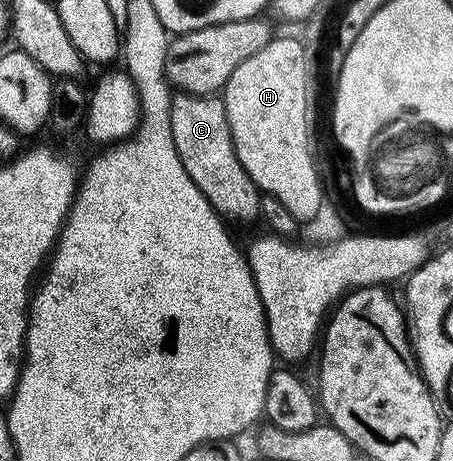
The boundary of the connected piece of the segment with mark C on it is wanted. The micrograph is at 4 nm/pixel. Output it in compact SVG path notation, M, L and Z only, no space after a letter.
M177 92L170 107L170 135L174 135L174 151L178 151L182 167L186 167L186 175L194 179L194 187L206 195L221 218L232 222L252 221L261 216L261 191L246 167L242 167L242 159L238 159L223 96Z

